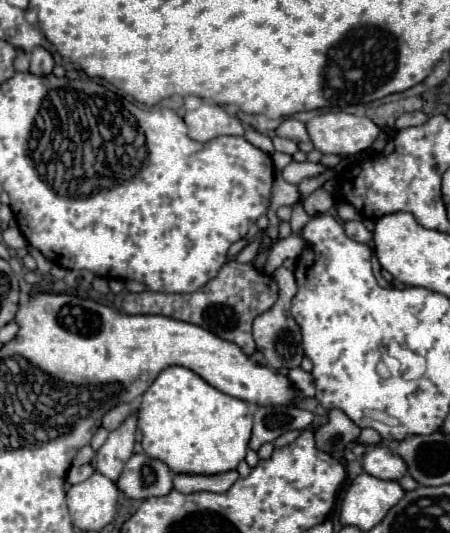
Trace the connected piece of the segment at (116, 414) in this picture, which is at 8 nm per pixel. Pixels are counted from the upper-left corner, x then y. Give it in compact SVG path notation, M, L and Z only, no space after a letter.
M118 404L118 406L114 406L112 410L108 410L102 416L102 428L116 430L128 418L128 414L132 414L132 410L134 410L132 404Z

